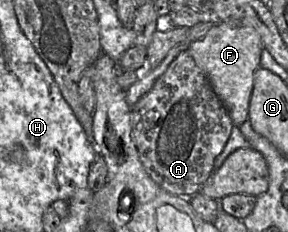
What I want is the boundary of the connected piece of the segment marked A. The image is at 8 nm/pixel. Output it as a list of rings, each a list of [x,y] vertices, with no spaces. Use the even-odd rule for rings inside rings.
[[[187,49],[170,64],[152,88],[130,107],[130,125],[132,140],[147,174],[165,191],[187,198],[199,193],[214,172],[214,161],[223,151],[234,126],[207,76]]]

